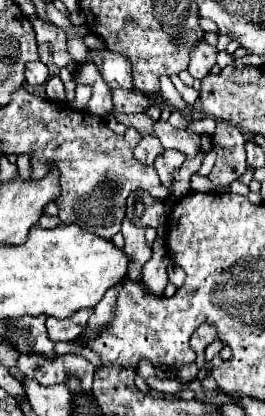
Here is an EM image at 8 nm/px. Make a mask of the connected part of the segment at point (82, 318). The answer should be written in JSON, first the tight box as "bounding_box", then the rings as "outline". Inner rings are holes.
{"bounding_box":[46,309,90,341],"outline":[[[90,309],[86,311],[78,311],[78,315],[72,315],[70,319],[54,319],[54,317],[48,317],[46,321],[46,327],[48,327],[48,335],[54,339],[54,341],[74,341],[82,335],[86,323],[88,323],[88,317],[90,317]]]}

